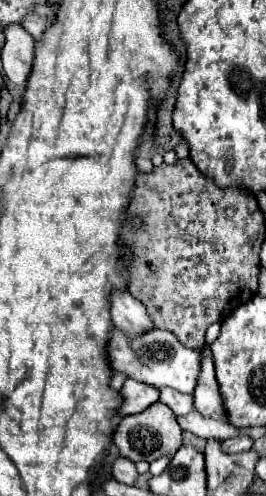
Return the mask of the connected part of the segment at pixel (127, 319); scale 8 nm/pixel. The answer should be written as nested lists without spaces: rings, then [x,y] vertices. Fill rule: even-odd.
[[[126,290],[126,292],[112,292],[112,322],[118,330],[128,336],[140,336],[148,330],[154,330],[154,322],[148,318],[146,308]]]

